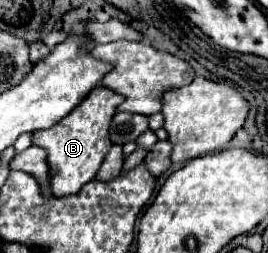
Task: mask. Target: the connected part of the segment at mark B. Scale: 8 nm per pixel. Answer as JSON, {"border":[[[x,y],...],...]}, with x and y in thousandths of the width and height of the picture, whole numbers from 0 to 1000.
{"border":[[[362,340],[310,387],[302,411],[287,411],[243,466],[228,466],[213,490],[198,490],[175,514],[123,522],[123,577],[146,577],[175,601],[175,648],[190,688],[190,767],[205,783],[235,783],[257,767],[287,767],[310,727],[340,719],[377,664],[414,561],[407,561],[407,482],[437,435],[437,419],[459,403],[459,379],[437,364]]]}

